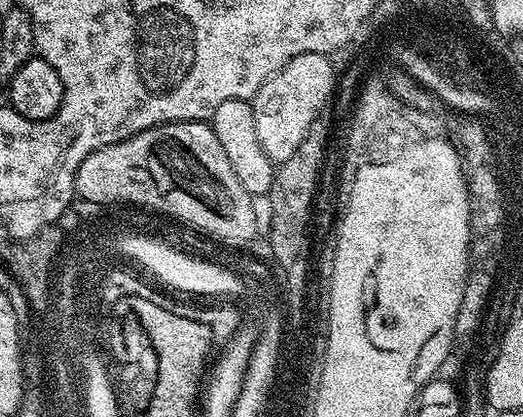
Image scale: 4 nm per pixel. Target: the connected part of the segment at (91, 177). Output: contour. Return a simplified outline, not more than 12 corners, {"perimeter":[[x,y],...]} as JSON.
{"perimeter":[[208,121],[102,147],[76,176],[92,201],[160,206],[244,247],[253,196]]}

